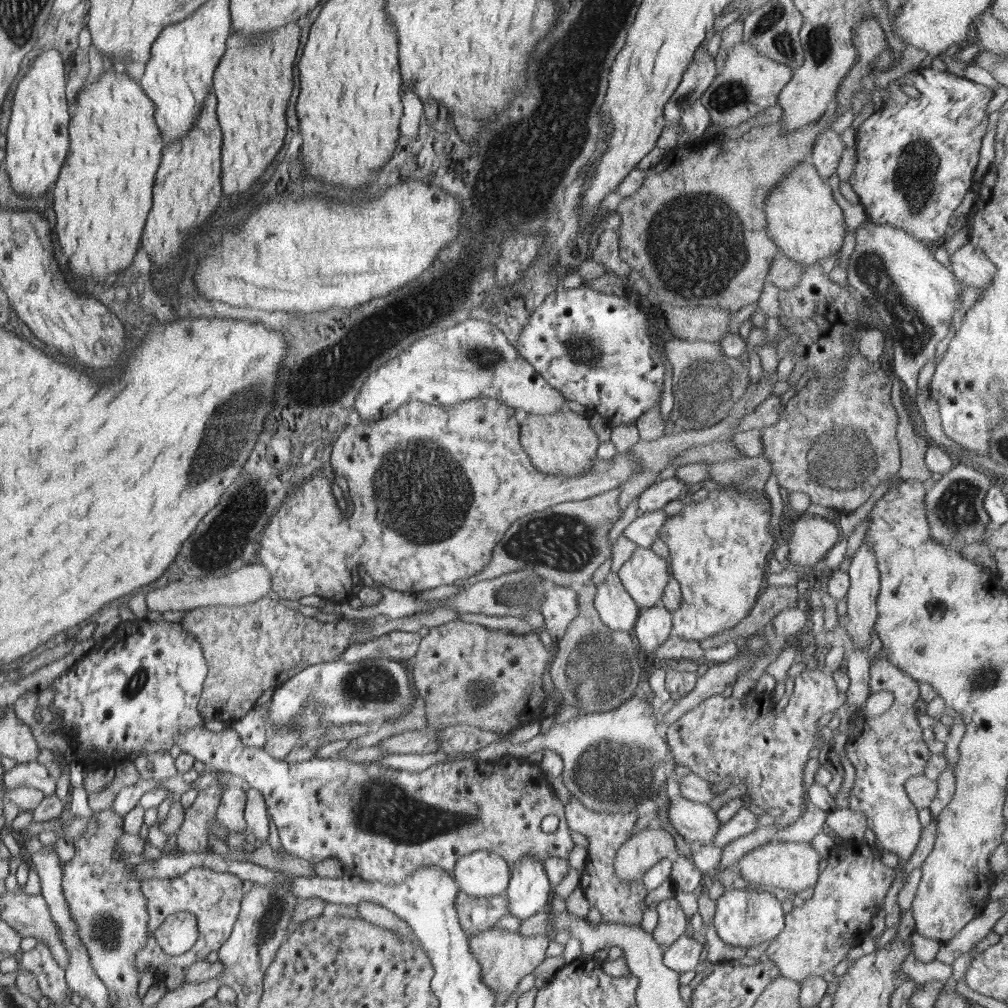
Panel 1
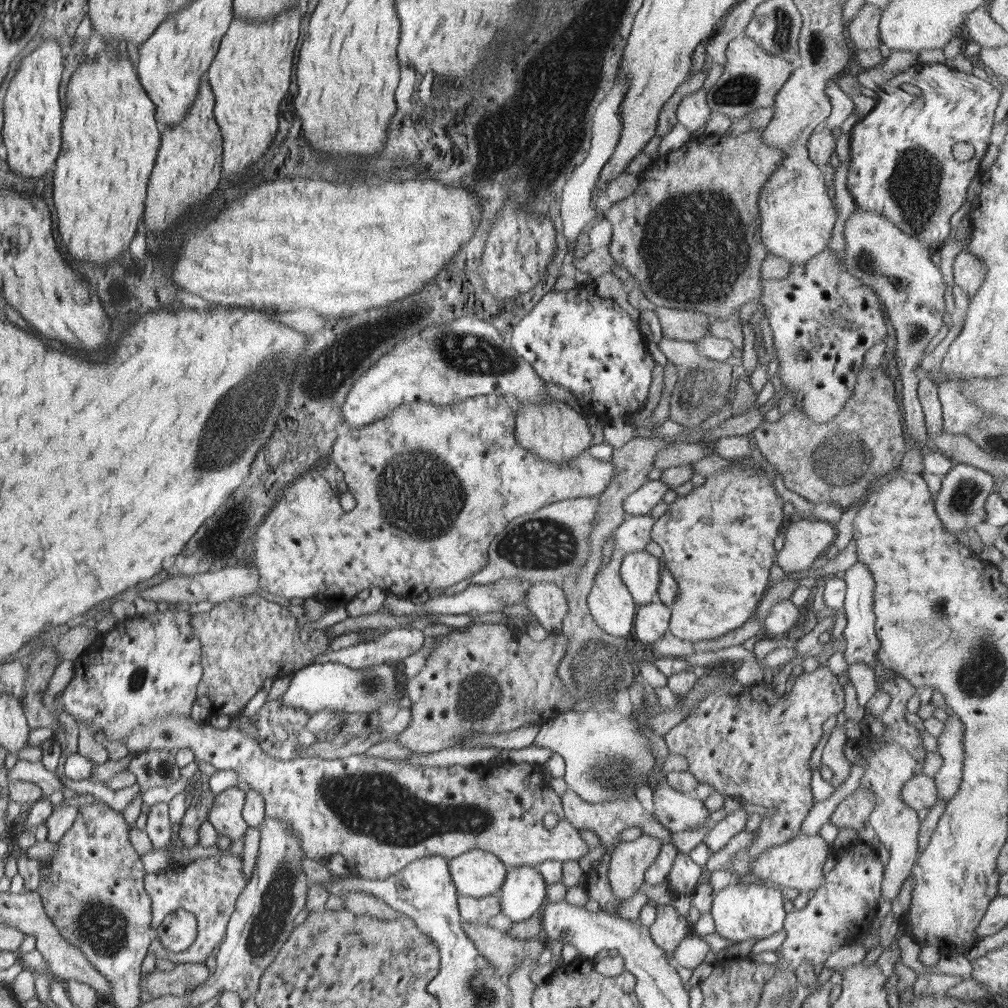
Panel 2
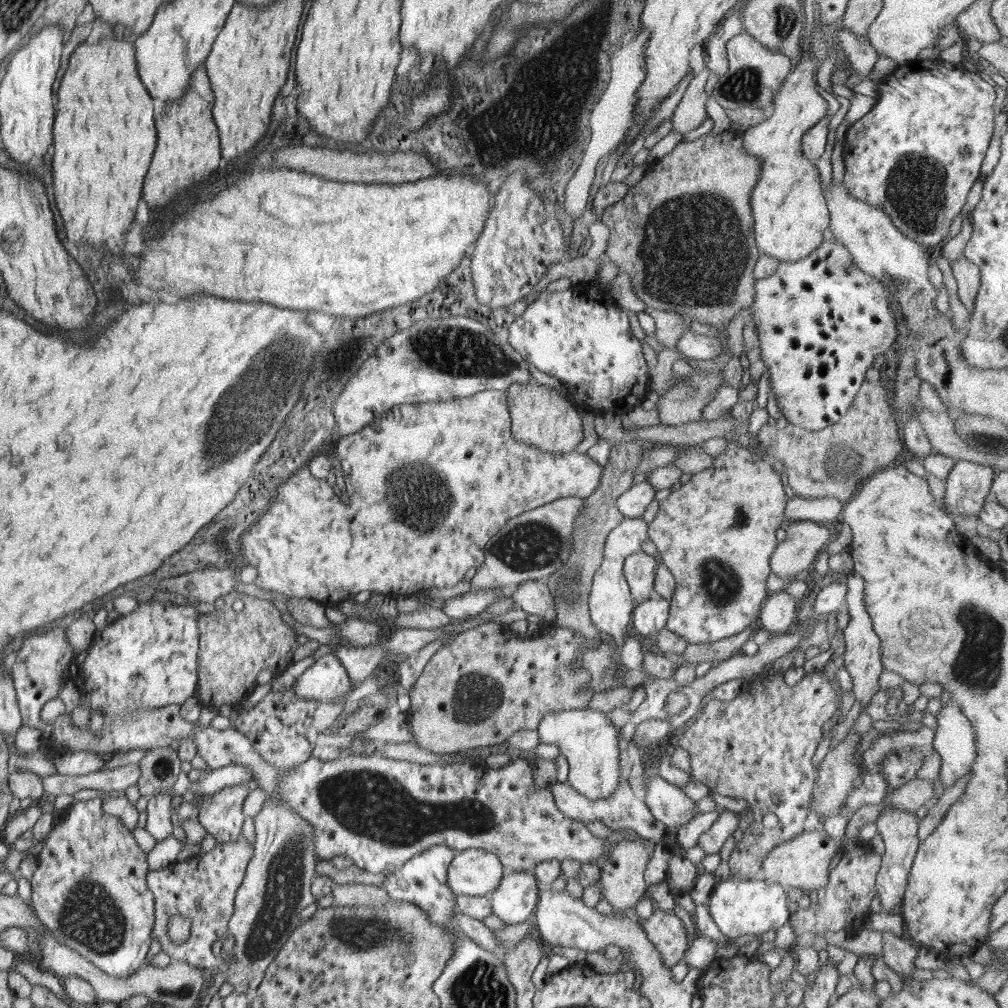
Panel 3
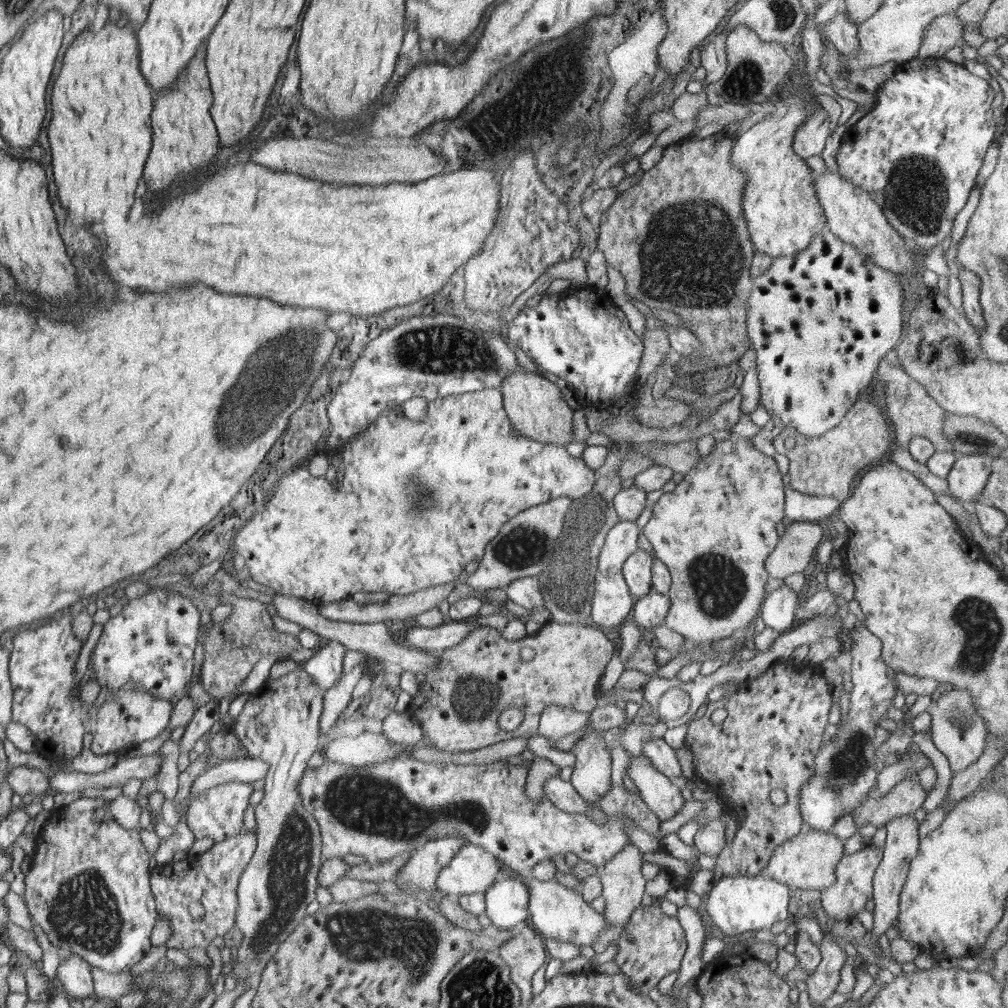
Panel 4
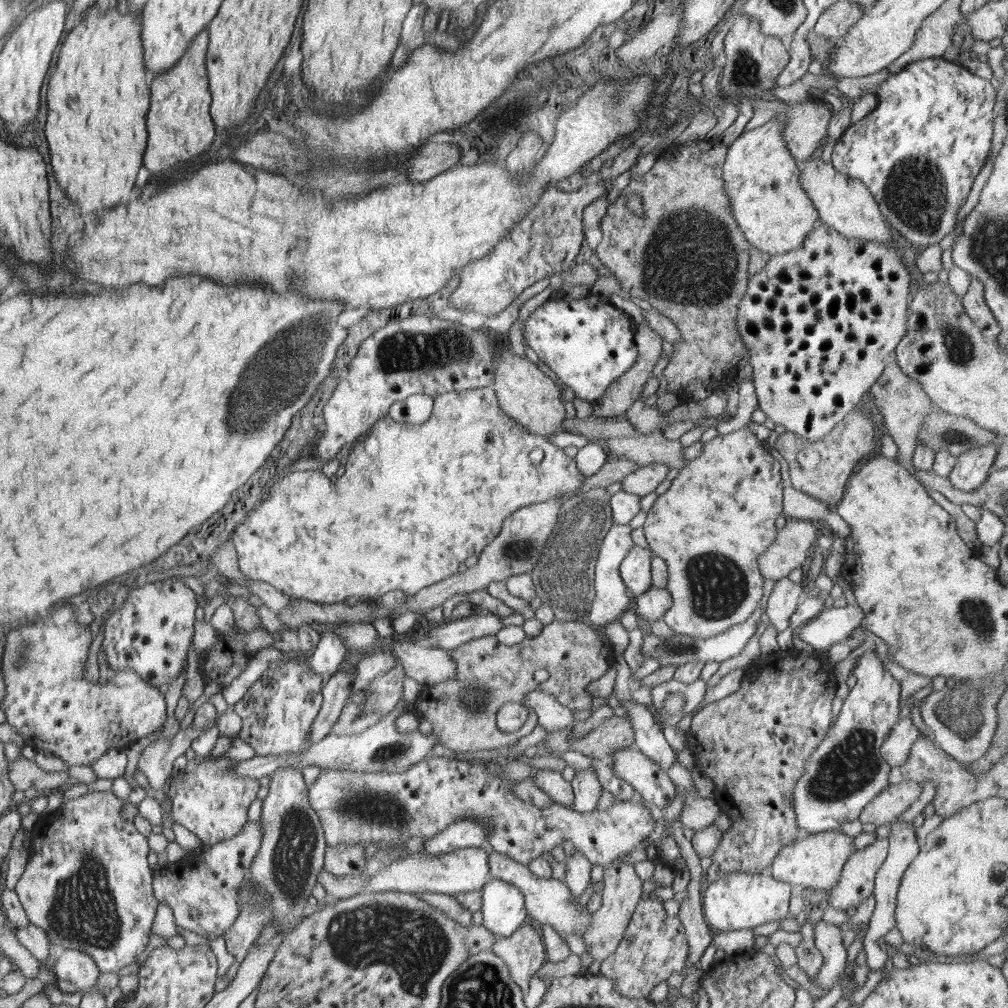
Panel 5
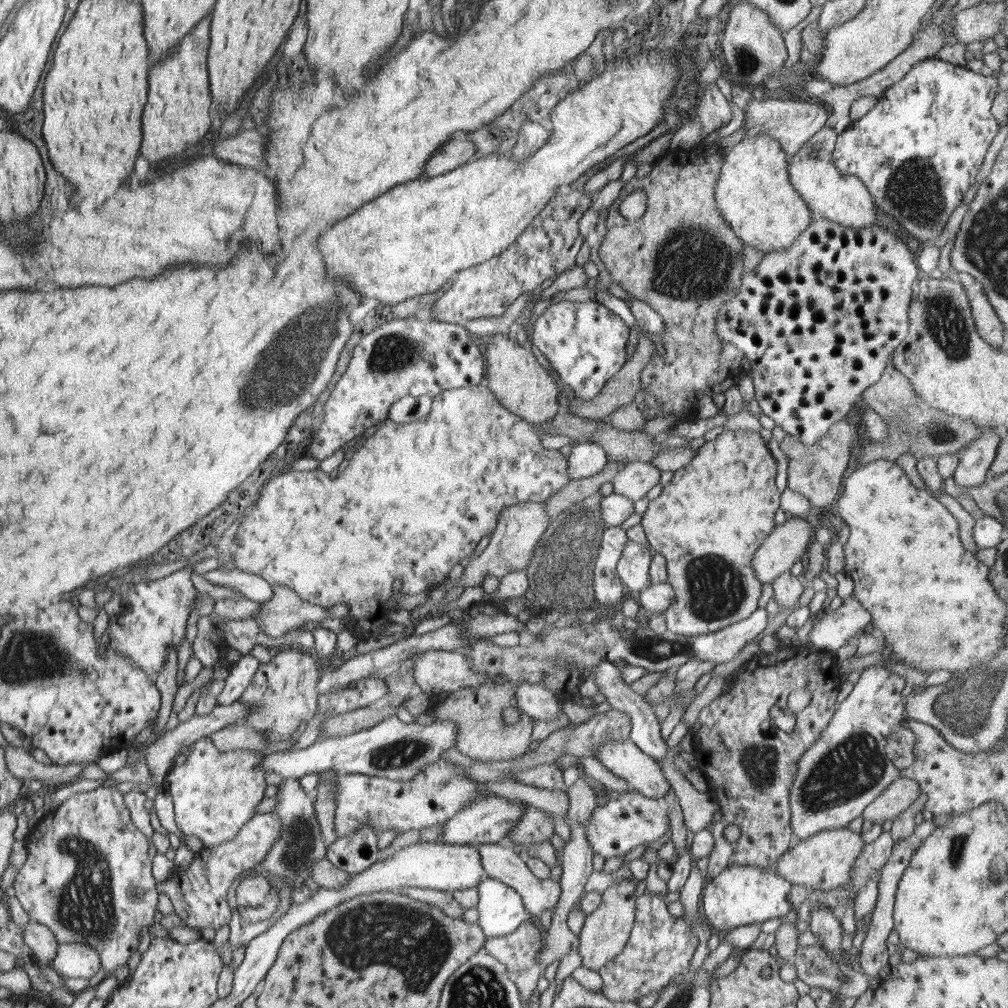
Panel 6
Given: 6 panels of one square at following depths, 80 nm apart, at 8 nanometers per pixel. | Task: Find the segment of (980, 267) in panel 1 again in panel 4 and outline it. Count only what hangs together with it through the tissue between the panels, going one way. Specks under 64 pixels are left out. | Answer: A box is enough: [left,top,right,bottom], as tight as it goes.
[958,266,985,330]

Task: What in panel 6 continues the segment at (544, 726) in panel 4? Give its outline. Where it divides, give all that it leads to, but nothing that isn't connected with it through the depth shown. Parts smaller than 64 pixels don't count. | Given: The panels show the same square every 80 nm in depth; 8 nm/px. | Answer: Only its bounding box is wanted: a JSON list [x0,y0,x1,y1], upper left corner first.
[517,682,563,720]

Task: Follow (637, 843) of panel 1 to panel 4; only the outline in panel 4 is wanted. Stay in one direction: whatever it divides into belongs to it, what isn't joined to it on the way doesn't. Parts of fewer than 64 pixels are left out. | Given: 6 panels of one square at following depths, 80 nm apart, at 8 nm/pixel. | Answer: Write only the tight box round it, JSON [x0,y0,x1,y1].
[592,842,647,953]

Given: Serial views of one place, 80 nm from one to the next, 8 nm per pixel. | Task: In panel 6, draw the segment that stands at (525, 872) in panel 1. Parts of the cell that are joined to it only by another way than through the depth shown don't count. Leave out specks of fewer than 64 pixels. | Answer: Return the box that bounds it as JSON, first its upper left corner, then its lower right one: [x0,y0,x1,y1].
[477,876,528,938]

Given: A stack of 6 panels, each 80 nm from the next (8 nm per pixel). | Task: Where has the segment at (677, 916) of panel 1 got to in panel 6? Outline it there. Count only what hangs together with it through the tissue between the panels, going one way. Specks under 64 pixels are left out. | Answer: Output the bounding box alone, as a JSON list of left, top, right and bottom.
[599,894,700,1002]

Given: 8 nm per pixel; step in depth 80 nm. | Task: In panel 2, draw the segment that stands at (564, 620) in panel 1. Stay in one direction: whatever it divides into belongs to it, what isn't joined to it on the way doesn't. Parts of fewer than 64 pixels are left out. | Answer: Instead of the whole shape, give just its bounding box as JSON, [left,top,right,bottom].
[524,583,569,634]

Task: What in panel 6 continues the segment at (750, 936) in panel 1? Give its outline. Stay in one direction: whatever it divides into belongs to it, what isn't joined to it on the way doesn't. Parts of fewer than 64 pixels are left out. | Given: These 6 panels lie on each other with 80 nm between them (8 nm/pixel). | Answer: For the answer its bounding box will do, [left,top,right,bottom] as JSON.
[700,864,793,934]

